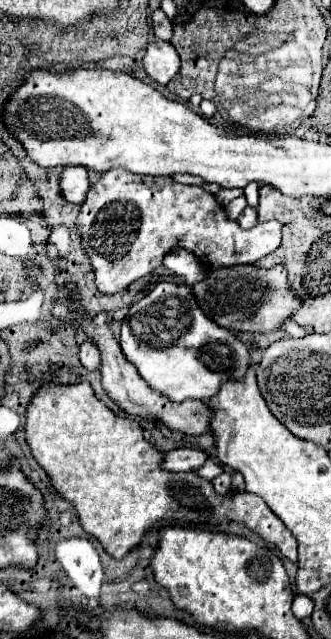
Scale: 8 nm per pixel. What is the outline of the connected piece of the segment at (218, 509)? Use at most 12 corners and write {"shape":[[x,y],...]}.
{"shape":[[87,381],[39,387],[25,439],[115,559],[155,521],[245,523],[297,563],[259,495],[161,469]]}

